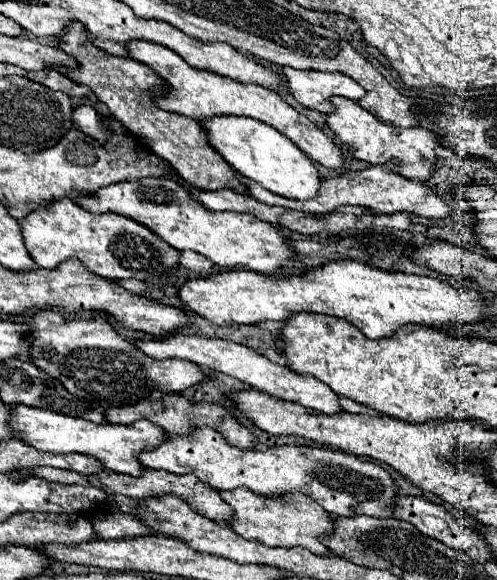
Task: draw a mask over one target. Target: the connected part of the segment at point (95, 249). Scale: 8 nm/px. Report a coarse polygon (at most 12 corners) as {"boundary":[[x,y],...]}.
{"boundary":[[69,198],[21,222],[41,268],[79,258],[111,280],[179,266],[147,226]]}

